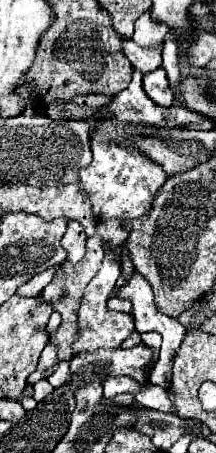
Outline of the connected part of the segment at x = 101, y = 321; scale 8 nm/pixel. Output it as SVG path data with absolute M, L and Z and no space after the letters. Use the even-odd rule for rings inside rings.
M103 240L103 249L105 251L103 264L101 264L99 272L95 274L95 278L87 284L83 300L81 300L81 308L79 308L79 338L73 344L75 352L93 352L93 350L99 350L99 348L119 348L119 346L121 348L133 348L133 346L137 346L141 342L139 334L133 332L135 330L133 315L111 312L105 306L107 296L111 294L111 288L115 286L115 282L119 278L121 266L119 266L119 262L115 260L115 254L113 254L116 249L112 248L108 241ZM125 338L129 338L129 340L125 340ZM123 340L125 340L125 344L121 344Z

